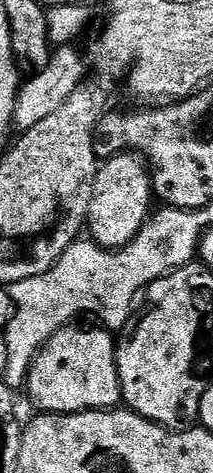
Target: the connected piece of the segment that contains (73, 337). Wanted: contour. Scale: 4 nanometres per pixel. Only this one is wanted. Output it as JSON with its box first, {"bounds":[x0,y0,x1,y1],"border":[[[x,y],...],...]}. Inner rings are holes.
{"bounds":[26,326,121,414],"border":[[[65,326],[45,341],[28,369],[26,389],[32,404],[44,414],[74,414],[114,408],[121,403],[116,365],[116,340],[100,326]]]}

